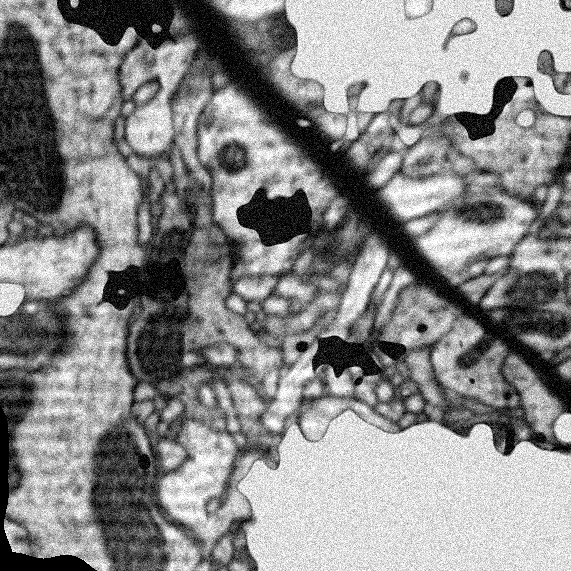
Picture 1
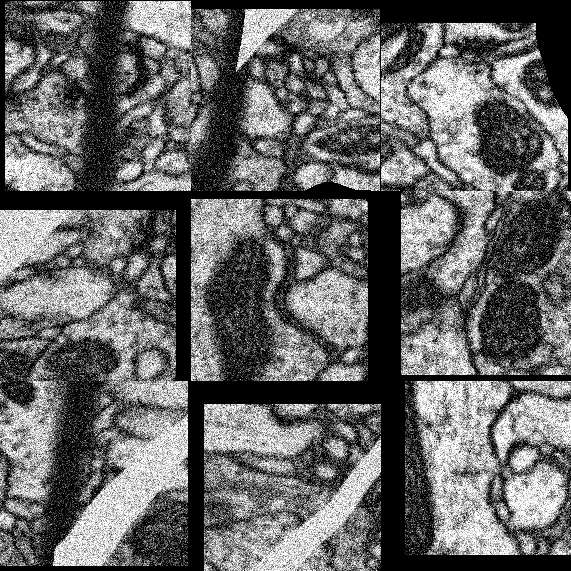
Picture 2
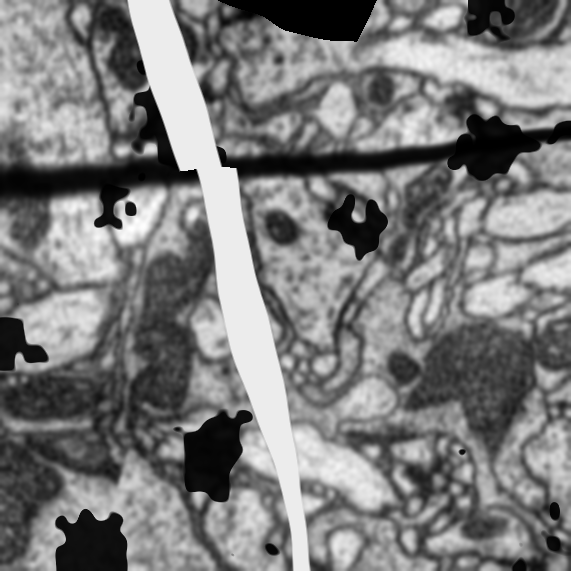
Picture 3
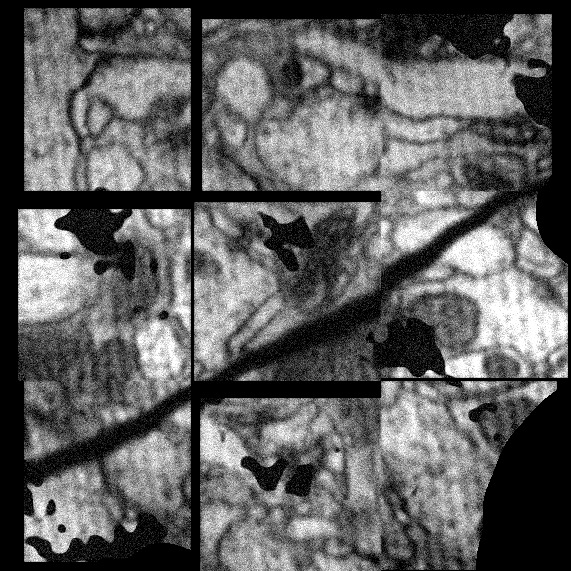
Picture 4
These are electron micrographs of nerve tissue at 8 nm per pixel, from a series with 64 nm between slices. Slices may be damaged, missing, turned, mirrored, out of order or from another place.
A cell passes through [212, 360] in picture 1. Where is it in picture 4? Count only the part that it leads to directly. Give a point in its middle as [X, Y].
[113, 415]

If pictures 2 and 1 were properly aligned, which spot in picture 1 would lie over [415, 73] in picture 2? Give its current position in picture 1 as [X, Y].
[498, 355]

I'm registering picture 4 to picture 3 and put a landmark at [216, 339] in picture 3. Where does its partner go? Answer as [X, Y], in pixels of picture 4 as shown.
[160, 358]

